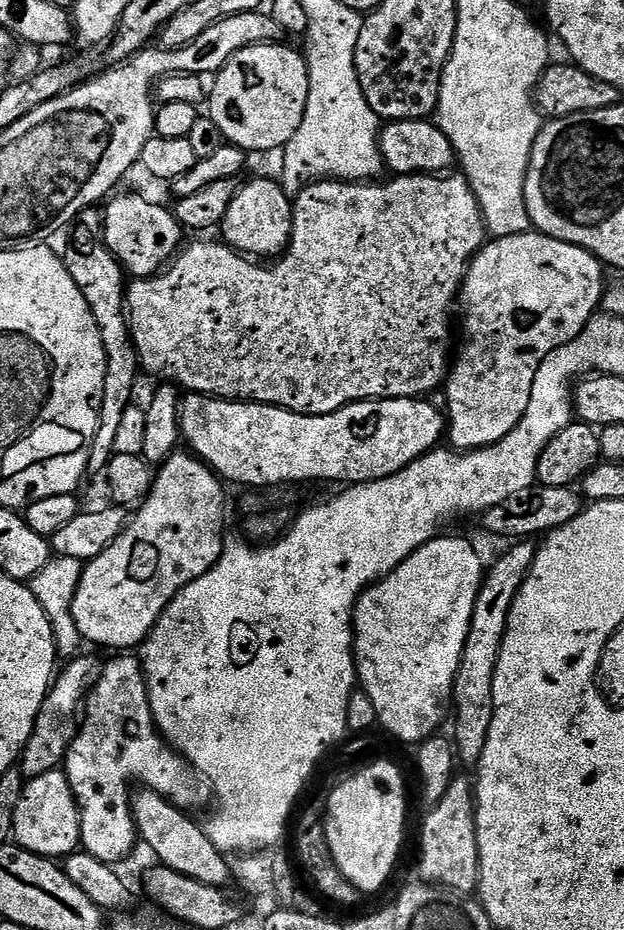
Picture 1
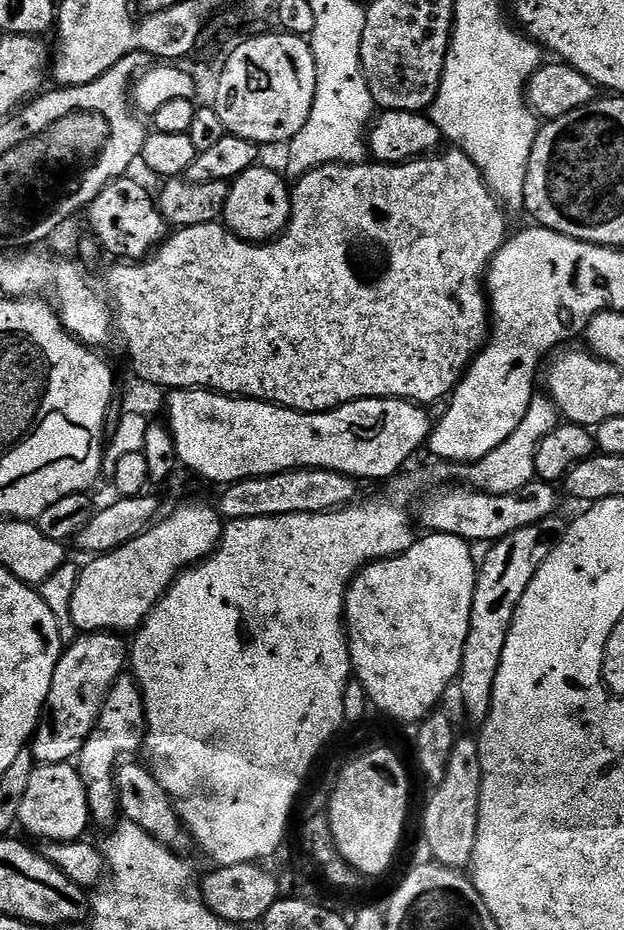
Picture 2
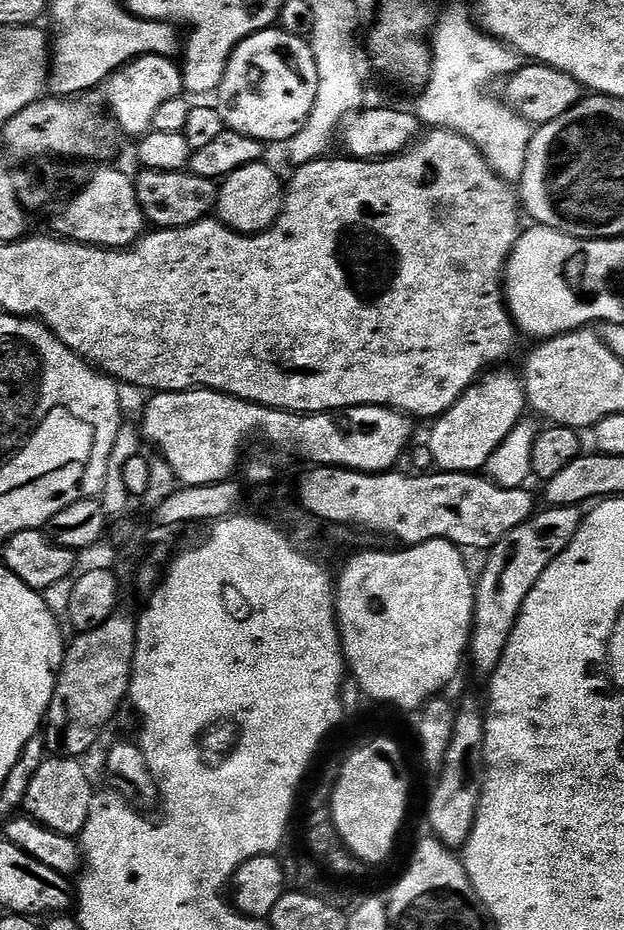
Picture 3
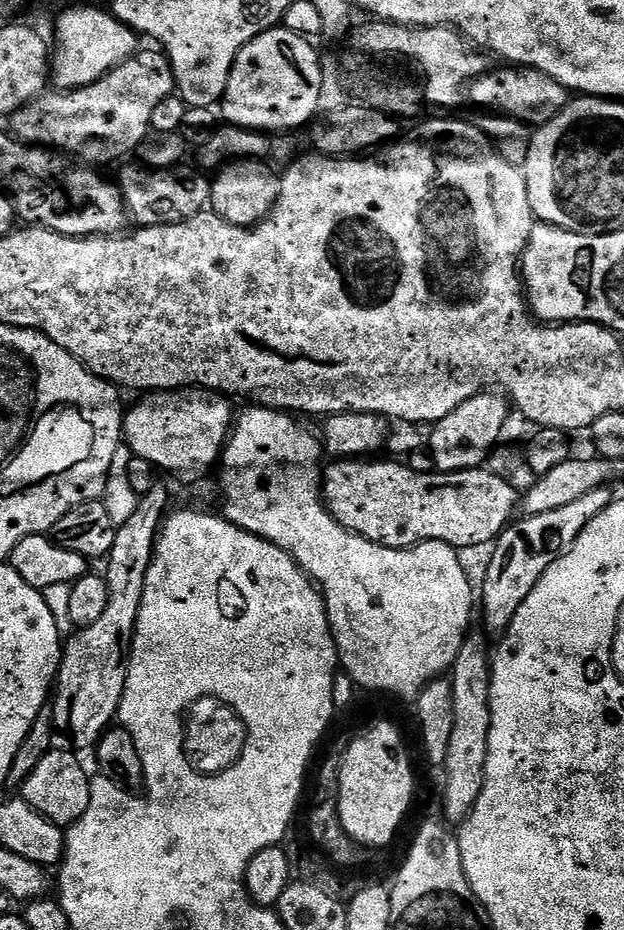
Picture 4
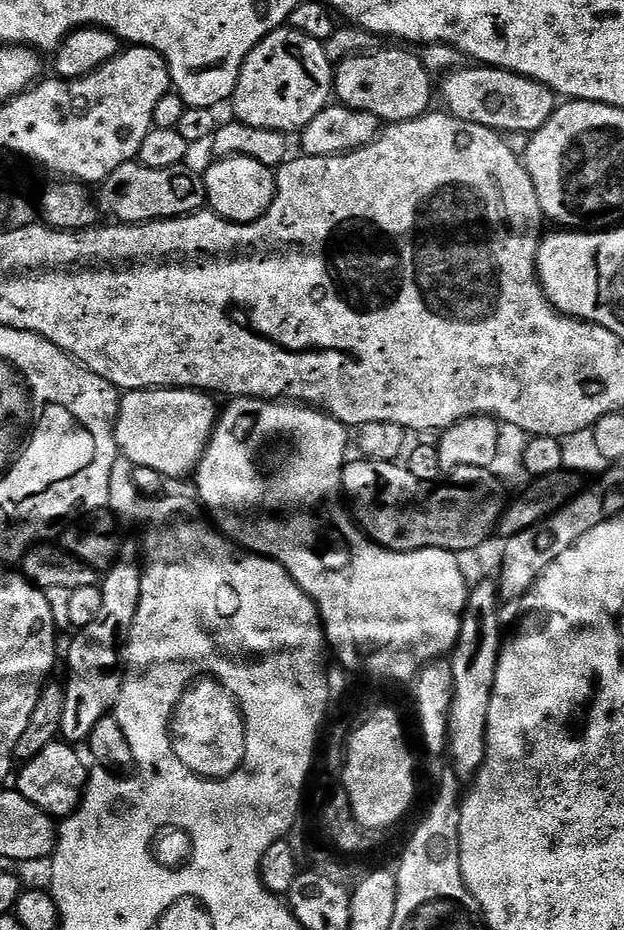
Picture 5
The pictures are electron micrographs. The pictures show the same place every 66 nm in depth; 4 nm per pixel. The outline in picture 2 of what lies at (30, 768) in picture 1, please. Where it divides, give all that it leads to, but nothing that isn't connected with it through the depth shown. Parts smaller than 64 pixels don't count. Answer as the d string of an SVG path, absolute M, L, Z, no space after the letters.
M90 632L77 637L73 644L71 641L60 653L60 661L50 682L47 705L40 717L40 723L36 726L36 734L30 741L32 759L37 765L66 764L79 757L86 742L91 738L92 731L96 729L100 711L108 700L114 682L125 675L126 665L130 660L130 648L129 645L124 645L123 635L114 632Z

